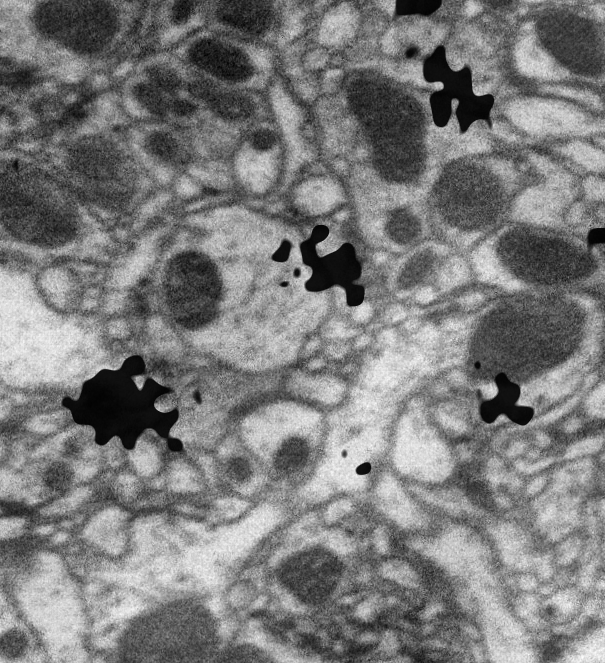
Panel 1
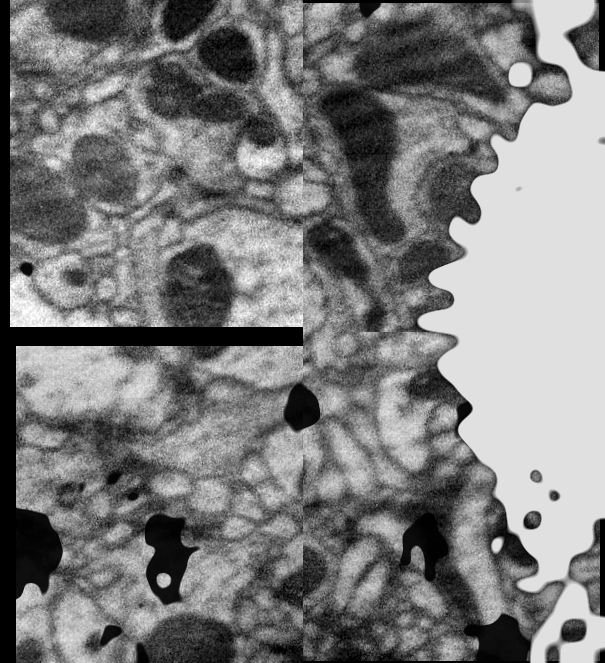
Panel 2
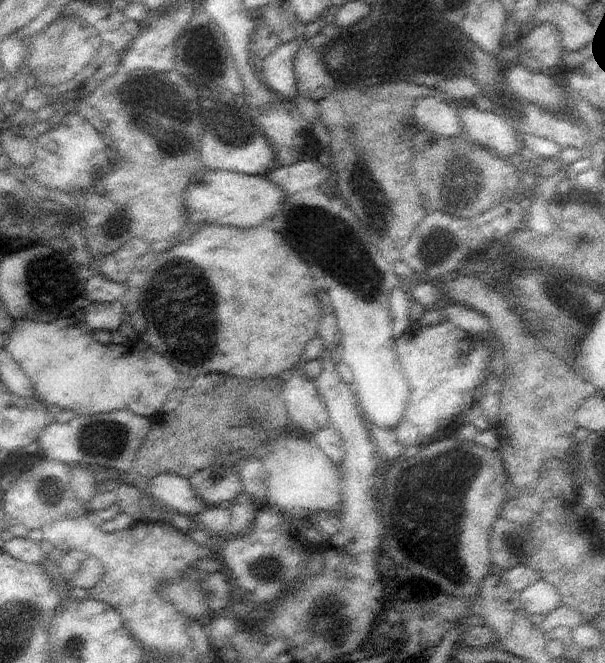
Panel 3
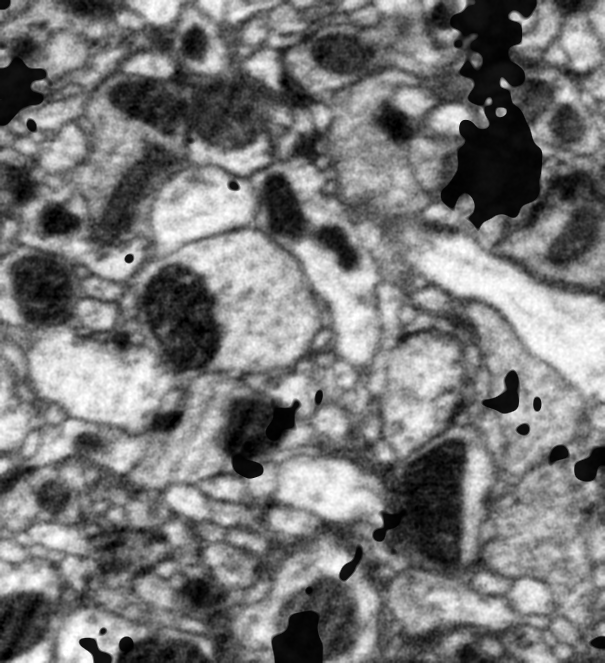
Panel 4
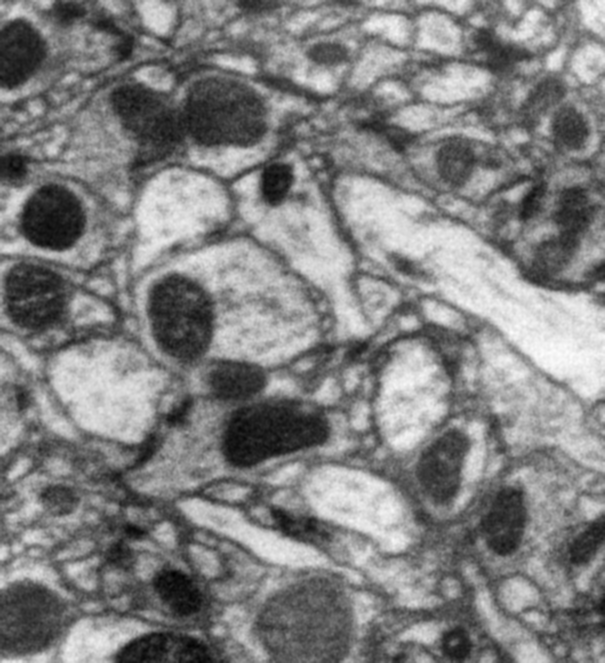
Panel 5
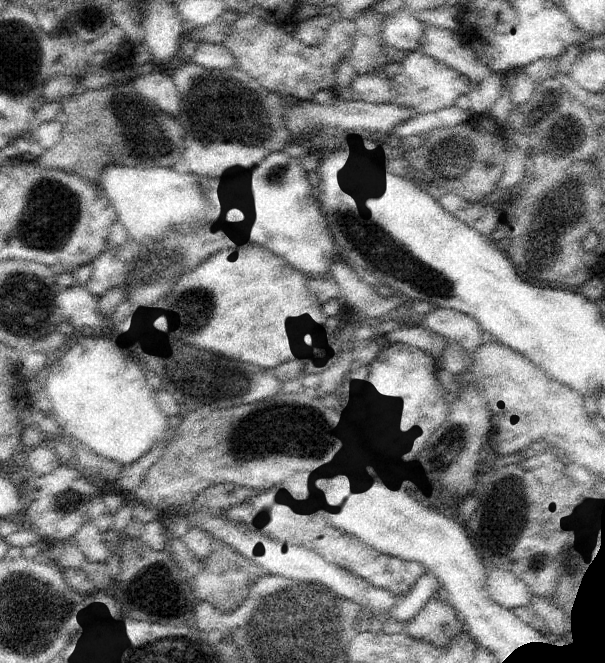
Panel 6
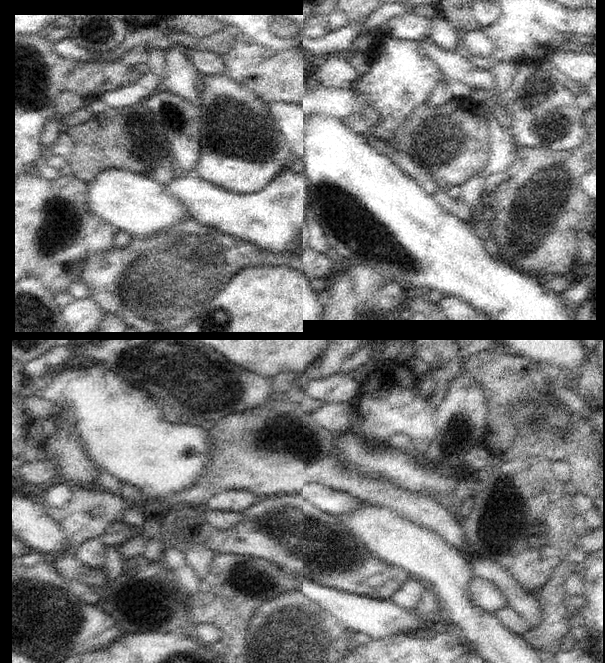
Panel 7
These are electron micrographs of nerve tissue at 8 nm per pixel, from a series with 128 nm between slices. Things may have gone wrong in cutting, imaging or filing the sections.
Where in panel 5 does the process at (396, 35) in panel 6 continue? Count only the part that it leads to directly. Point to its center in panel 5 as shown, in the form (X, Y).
(394, 29)

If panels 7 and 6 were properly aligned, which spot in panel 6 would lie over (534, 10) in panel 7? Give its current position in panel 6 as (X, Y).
(544, 22)

